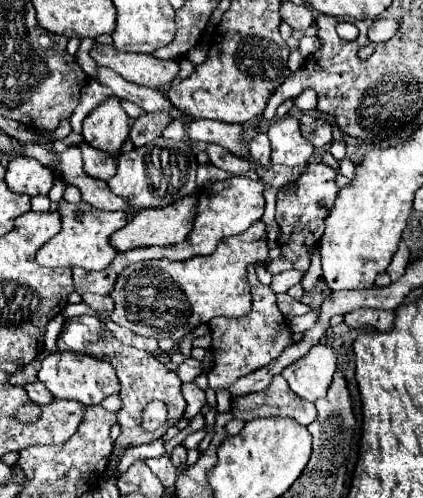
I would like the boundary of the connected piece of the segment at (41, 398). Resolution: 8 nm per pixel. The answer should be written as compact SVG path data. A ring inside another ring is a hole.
M35 380L35 382L29 382L29 384L25 386L25 390L27 390L29 398L31 398L33 402L37 402L37 404L49 404L49 402L53 400L51 392L49 392L49 390L45 388L45 384L41 384L39 380Z

